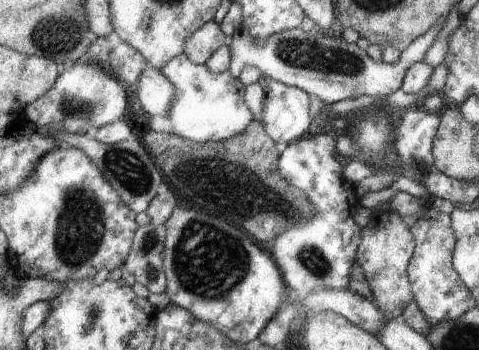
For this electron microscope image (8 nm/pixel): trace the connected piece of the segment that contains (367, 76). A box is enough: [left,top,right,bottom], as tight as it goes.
[228,18,445,104]

